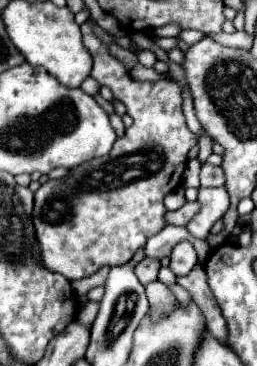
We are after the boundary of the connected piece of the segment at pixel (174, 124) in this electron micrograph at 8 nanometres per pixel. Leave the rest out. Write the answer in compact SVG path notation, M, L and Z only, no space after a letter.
M88 23L82 25L82 39L84 47L90 51L94 61L90 77L94 77L100 85L108 85L112 89L114 97L126 105L128 115L134 119L134 123L126 129L126 133L120 139L116 139L112 151L106 157L96 157L82 163L80 167L70 169L66 179L48 179L36 191L32 219L36 227L36 237L42 245L44 265L50 271L62 273L70 281L88 277L102 265L128 263L134 257L134 253L140 247L144 247L146 239L156 235L166 225L164 197L180 187L182 173L188 161L188 151L198 143L198 135L194 135L186 127L186 119L182 113L182 87L176 85L176 81L162 79L156 83L142 83L132 79L124 65L108 53L106 45L100 43L100 39L94 35Z

